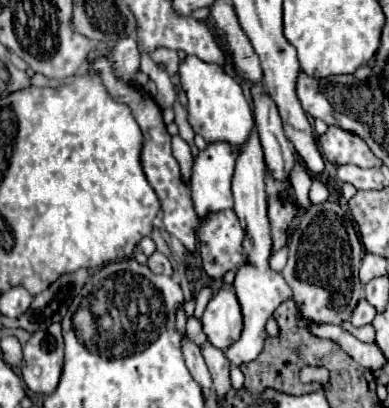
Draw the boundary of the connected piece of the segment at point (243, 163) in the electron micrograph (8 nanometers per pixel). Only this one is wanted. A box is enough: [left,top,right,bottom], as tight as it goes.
[226,131,292,365]

